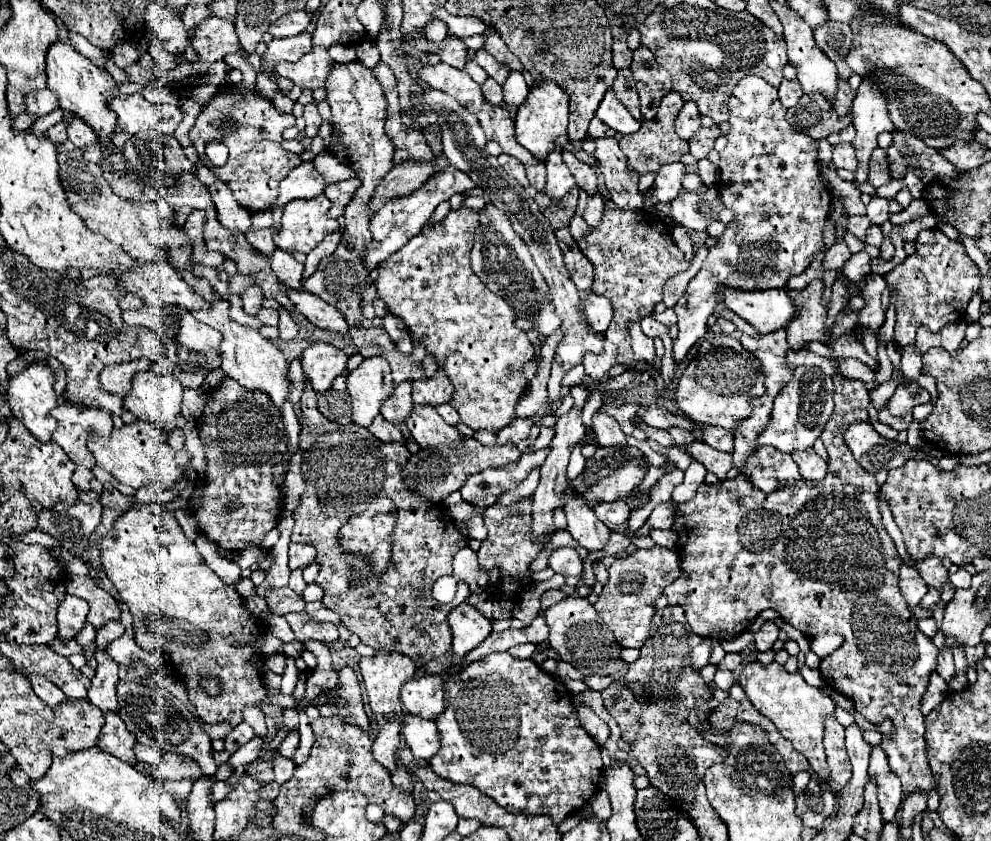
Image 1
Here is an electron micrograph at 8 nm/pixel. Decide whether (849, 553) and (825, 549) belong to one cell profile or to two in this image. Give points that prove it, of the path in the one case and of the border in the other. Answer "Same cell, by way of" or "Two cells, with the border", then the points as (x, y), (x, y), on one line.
Same cell, by way of (837, 549)

